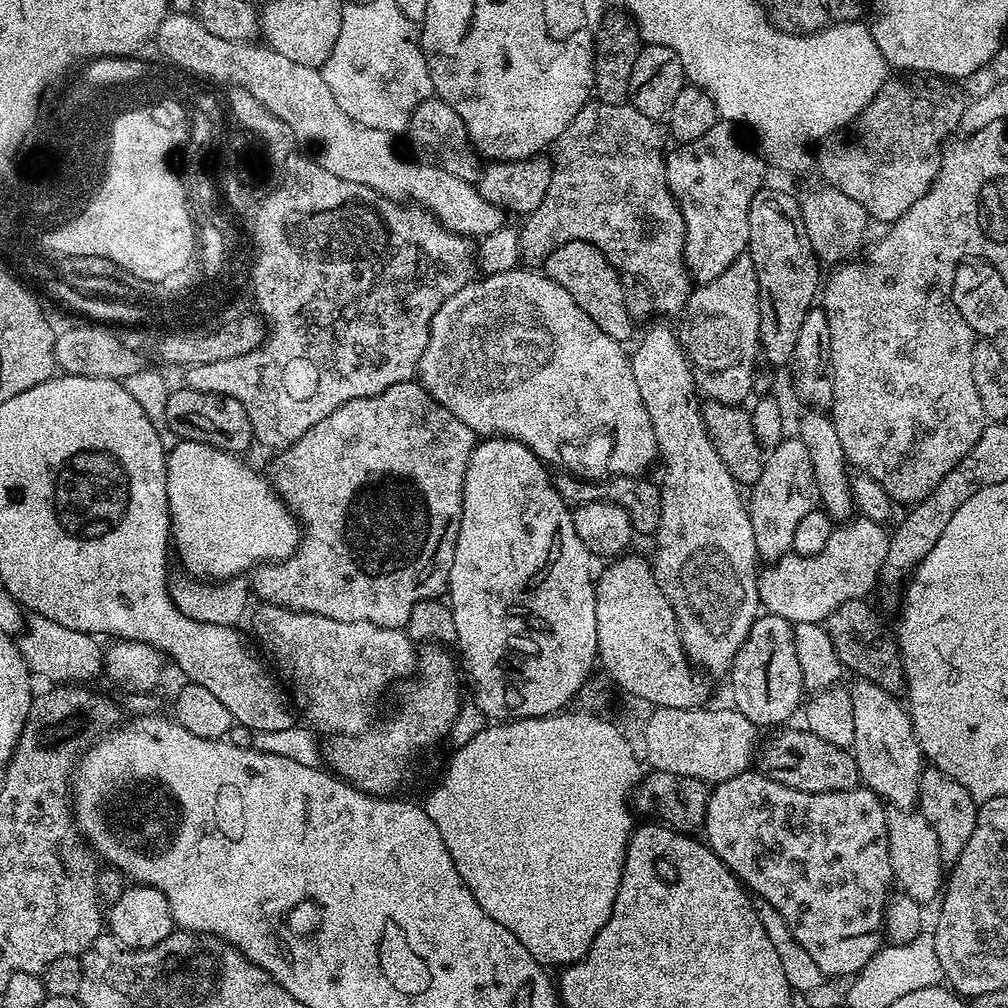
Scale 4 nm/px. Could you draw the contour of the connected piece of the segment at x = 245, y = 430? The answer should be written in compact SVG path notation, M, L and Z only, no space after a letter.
M183 386L177 388L177 392L176 389L169 391L166 402L166 418L170 422L170 430L174 430L177 438L197 440L233 454L244 454L248 447L253 447L250 418L246 414L246 406L242 406L238 398L222 394L202 394L202 390L190 390Z

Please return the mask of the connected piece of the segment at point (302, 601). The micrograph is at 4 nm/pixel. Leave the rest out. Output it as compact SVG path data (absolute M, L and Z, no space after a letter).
M415 379L398 382L384 392L354 398L338 406L330 415L306 430L289 448L281 448L275 453L276 461L272 464L272 472L270 471L272 486L300 521L302 535L296 553L290 558L265 562L255 569L256 577L251 577L250 580L255 595L257 592L261 601L270 604L280 604L299 612L317 612L326 618L338 618L338 622L374 622L378 626L403 629L410 618L410 610L414 610L418 602L445 595L450 566L454 566L454 546L462 518L466 466L477 443L478 437L470 430L470 426L466 426L462 418L454 418L454 414L450 414L450 410L438 403Z

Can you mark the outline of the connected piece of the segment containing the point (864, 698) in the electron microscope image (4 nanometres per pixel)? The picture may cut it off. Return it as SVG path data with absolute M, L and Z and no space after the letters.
M859 678L853 681L850 691L854 702L854 742L850 751L858 762L863 787L897 808L912 808L920 799L920 773L926 767L912 729L912 717L907 707L882 686Z

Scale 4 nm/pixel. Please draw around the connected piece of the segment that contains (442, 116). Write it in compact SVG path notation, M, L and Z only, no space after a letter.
M429 98L422 101L412 111L406 139L412 143L413 150L411 149L411 151L419 154L435 168L446 170L446 174L454 174L454 178L462 178L471 184L476 184L479 181L482 157L476 147L472 145L462 118L458 118L458 114L454 114L454 110L445 100Z

